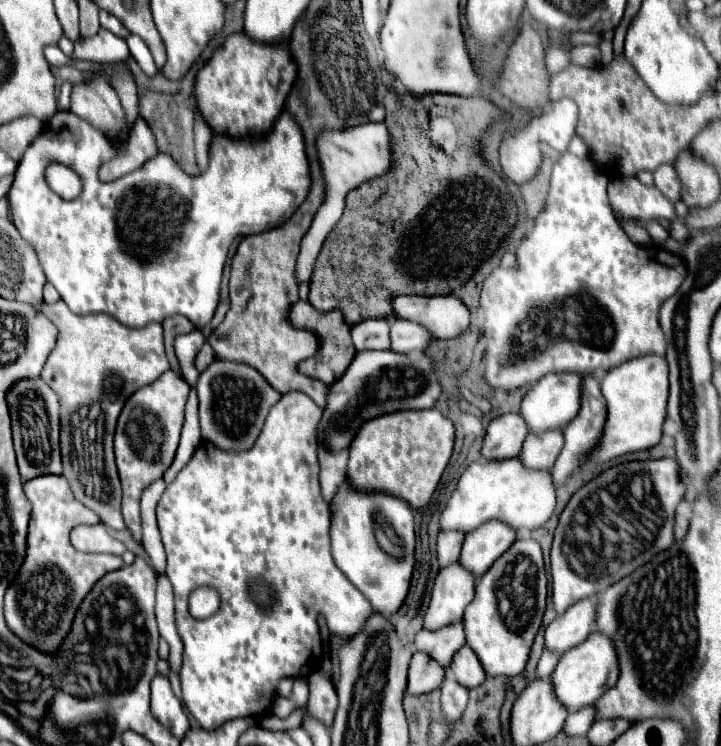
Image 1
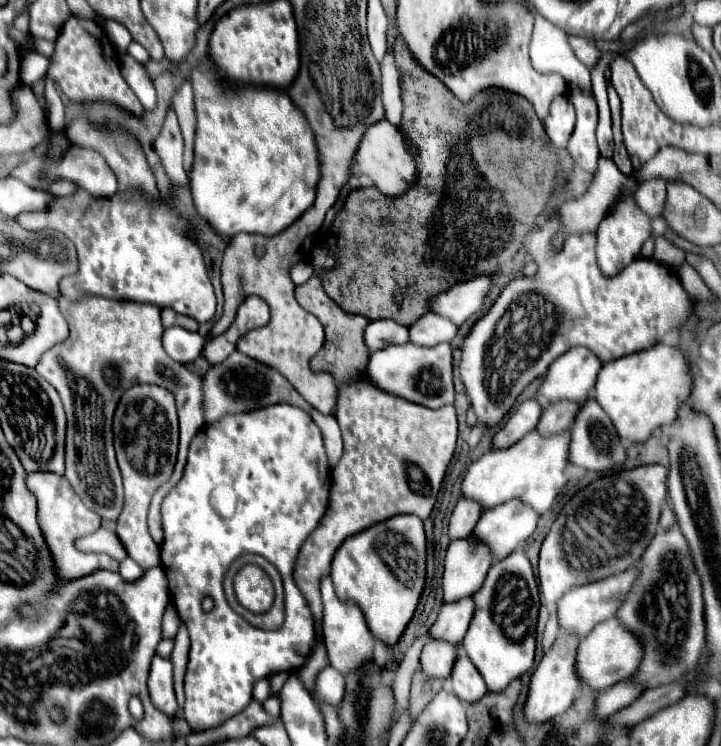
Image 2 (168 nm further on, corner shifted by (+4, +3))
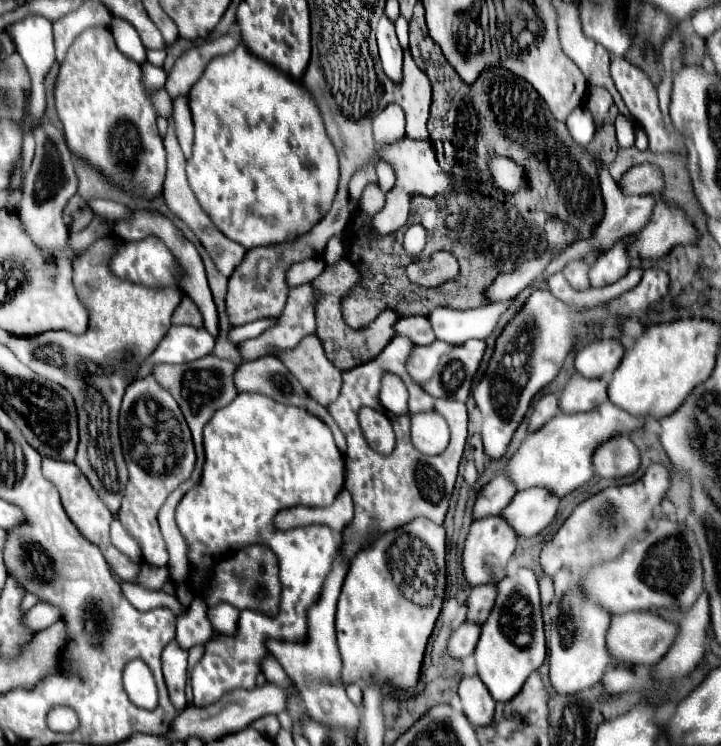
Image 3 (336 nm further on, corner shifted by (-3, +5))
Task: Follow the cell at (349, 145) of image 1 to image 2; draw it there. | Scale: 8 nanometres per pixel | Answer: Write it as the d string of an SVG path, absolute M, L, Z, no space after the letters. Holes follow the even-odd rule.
M380 120L366 130L352 158L352 168L350 168L350 178L360 178L360 176L368 176L374 182L374 186L386 196L398 196L400 192L408 190L408 186L416 180L416 164L412 160L412 154L408 152L398 128L388 120Z

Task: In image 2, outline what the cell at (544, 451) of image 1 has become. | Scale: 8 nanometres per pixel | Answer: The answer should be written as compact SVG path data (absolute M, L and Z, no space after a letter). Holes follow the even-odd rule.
M556 404L556 408L544 408L536 430L544 438L564 432L566 428L572 426L578 408L580 408L580 404Z

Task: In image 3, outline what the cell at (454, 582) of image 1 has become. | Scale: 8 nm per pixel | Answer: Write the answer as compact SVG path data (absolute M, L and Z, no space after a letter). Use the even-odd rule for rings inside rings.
M487 516L479 518L471 524L469 536L465 540L465 550L463 550L463 568L465 568L465 578L471 582L471 586L477 584L491 584L491 582L501 582L503 580L503 570L507 566L507 560L511 558L515 546L519 542L517 532L511 528L507 520L501 516Z

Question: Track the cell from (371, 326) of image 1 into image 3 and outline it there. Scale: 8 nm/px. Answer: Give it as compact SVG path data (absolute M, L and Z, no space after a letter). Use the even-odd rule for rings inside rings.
M427 316L401 318L401 320L395 324L395 332L397 332L399 336L409 336L409 338L411 338L415 344L419 344L419 346L431 344L431 342L437 340Z

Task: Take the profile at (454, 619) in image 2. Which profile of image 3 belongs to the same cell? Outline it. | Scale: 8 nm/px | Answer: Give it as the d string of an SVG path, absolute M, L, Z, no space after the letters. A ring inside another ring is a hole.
M481 584L481 586L473 586L471 596L467 600L469 612L467 612L467 620L471 622L485 622L489 612L495 606L495 598L497 598L497 584Z

